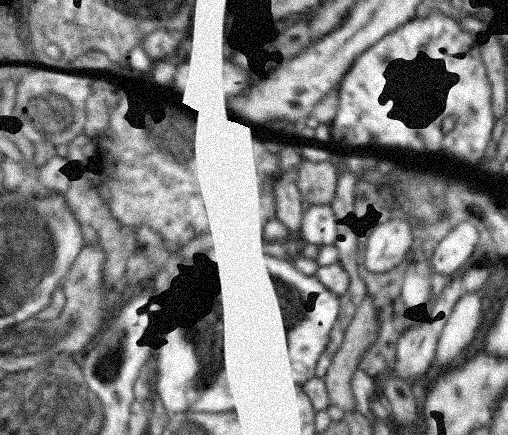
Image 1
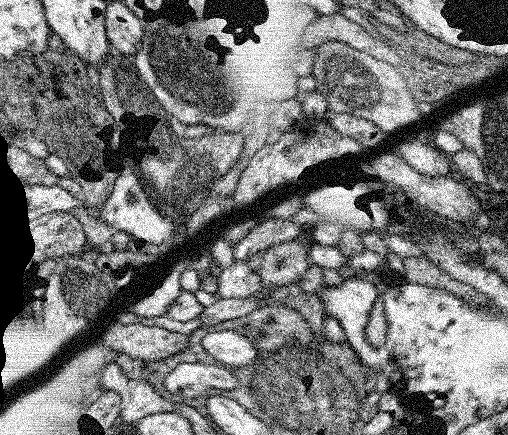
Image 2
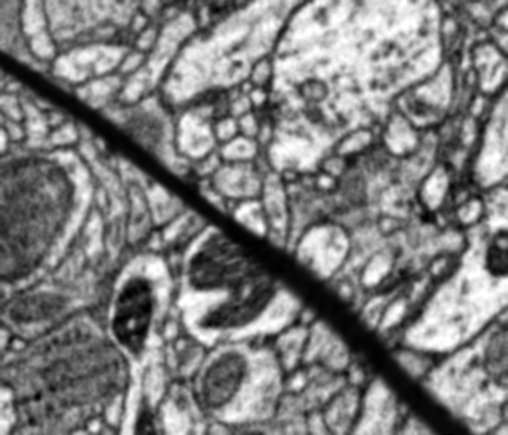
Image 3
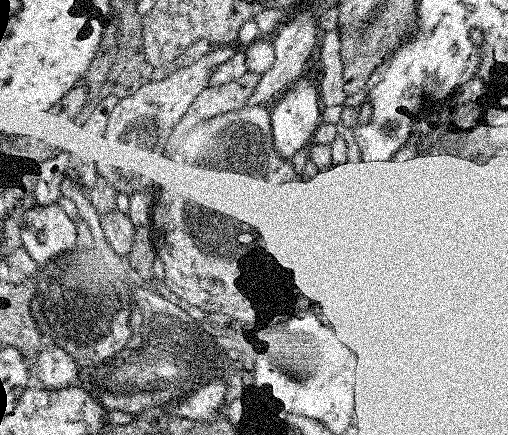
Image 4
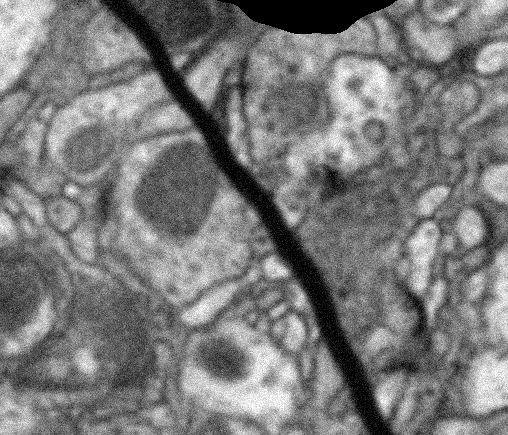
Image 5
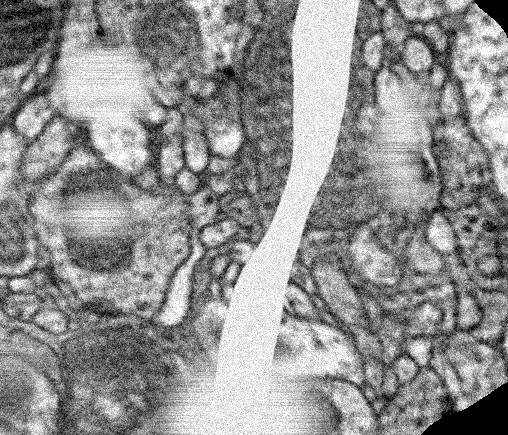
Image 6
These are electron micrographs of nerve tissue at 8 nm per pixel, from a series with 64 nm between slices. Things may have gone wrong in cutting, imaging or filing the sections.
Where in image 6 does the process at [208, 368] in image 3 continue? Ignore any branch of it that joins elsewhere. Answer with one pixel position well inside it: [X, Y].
[339, 415]

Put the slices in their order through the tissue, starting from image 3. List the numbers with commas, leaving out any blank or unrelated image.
3, 1, 2, 4, 5, 6

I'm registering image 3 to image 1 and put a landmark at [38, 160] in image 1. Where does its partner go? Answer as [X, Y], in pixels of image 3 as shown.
[48, 125]

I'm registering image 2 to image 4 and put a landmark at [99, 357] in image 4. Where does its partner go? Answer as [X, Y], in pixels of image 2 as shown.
[150, 86]

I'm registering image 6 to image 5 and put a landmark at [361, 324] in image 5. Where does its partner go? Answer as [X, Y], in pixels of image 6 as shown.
[379, 194]

